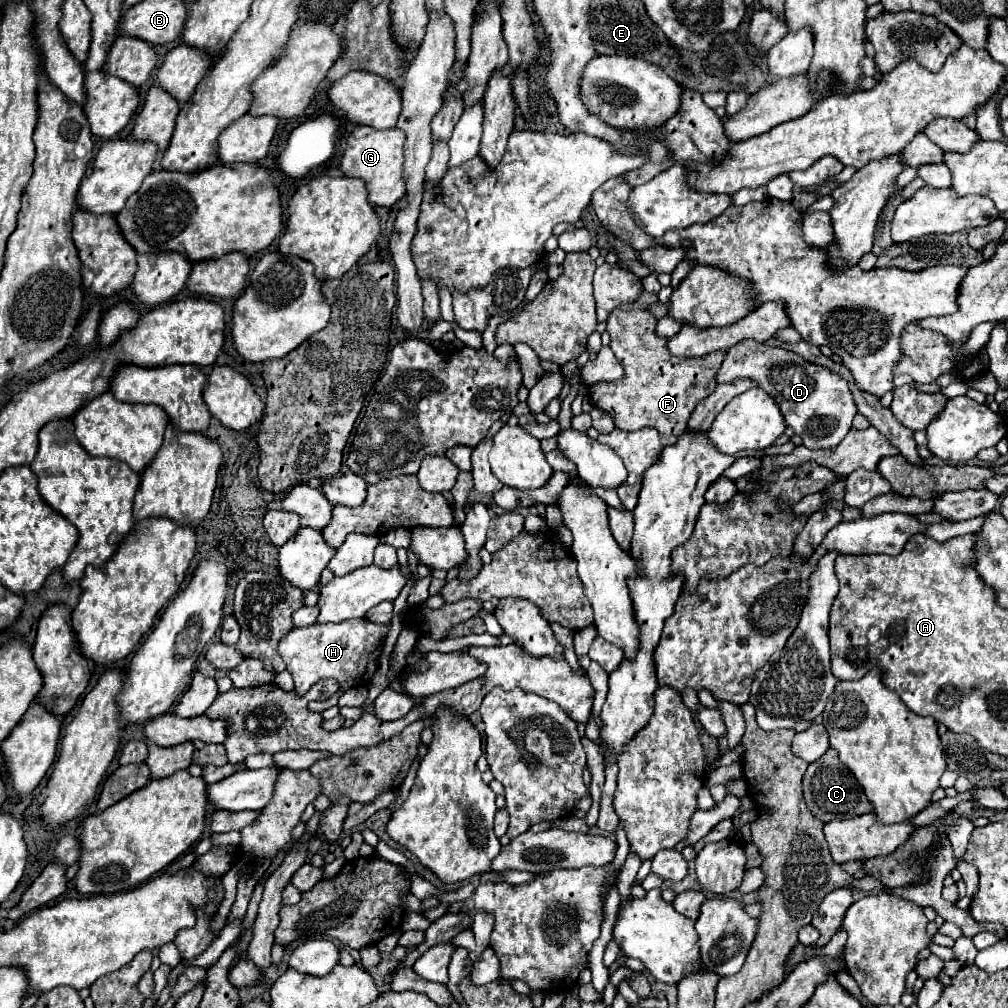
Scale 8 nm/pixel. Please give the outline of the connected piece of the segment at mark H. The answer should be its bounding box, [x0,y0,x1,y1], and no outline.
[277,618,383,712]

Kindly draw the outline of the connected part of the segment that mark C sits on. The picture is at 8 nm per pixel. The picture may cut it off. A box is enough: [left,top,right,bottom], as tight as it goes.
[803,748,871,822]

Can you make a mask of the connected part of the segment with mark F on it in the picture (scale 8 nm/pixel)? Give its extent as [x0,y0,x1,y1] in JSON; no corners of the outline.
[589,292,725,436]

